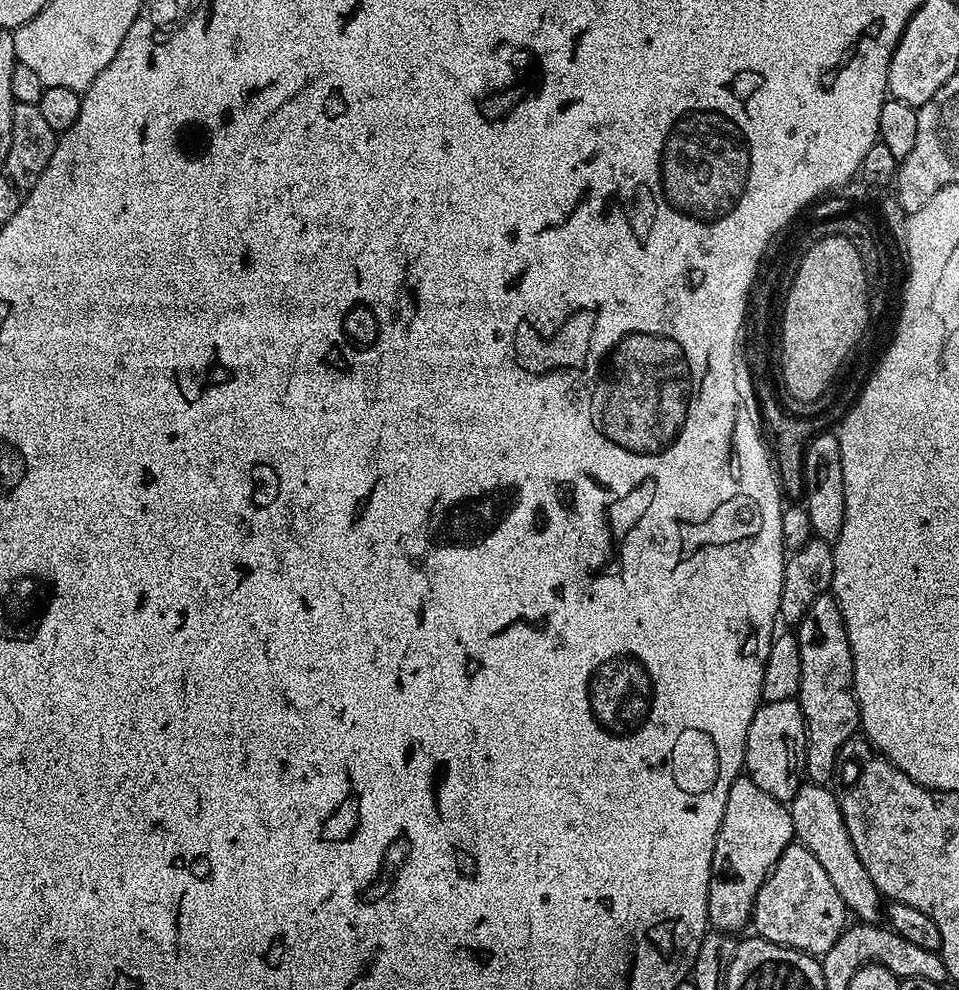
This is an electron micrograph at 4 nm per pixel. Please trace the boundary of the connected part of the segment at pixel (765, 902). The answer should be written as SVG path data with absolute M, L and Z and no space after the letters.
M798 842L788 845L780 855L772 872L764 880L752 907L751 927L756 927L755 935L778 946L807 952L810 956L823 957L824 953L838 942L846 927L846 909L838 890L834 890L826 870L818 863L818 858L810 854Z

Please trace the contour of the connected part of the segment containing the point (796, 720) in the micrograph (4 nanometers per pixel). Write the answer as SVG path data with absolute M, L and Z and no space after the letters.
M799 699L787 700L786 702L761 703L756 709L754 718L750 722L750 730L746 734L746 751L744 752L744 768L746 775L752 779L758 790L766 790L770 798L781 802L791 802L794 794L798 794L800 785L805 783L806 773L806 742L808 731L802 714L802 706Z

